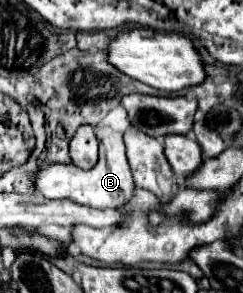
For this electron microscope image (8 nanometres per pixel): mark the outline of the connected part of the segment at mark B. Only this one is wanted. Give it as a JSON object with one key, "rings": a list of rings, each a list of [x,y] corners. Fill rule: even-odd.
{"rings":[[[98,128],[100,138],[100,158],[94,168],[80,170],[72,164],[52,164],[44,166],[36,174],[36,188],[46,198],[68,198],[76,204],[90,206],[90,208],[120,208],[134,196],[134,178],[130,172],[130,164],[126,158],[126,146],[122,140],[122,134],[112,128]]]}

